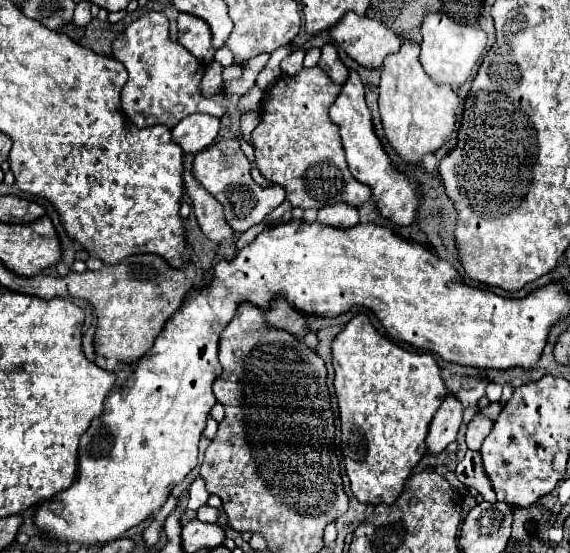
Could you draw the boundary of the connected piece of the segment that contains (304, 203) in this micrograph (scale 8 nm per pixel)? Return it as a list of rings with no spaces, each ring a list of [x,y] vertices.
[[[302,68],[294,76],[282,74],[274,86],[270,86],[262,98],[262,118],[260,124],[252,130],[252,142],[256,148],[256,166],[260,174],[272,182],[280,184],[286,190],[286,200],[294,208],[324,208],[328,204],[346,202],[354,208],[368,202],[372,198],[372,190],[358,182],[350,172],[346,164],[346,156],[342,150],[342,140],[338,128],[328,118],[328,106],[336,100],[340,94],[340,84],[334,84],[322,68]]]

